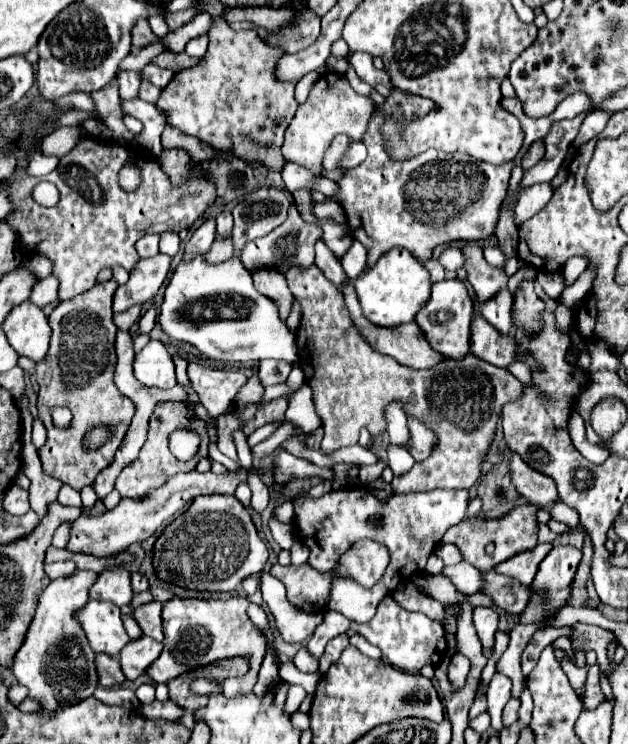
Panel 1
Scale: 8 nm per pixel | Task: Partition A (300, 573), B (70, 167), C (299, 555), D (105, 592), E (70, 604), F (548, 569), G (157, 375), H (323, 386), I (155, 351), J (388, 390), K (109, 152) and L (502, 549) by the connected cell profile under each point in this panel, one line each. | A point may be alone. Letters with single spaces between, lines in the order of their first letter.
A
B K
C
D
E
F
G I
H J
L

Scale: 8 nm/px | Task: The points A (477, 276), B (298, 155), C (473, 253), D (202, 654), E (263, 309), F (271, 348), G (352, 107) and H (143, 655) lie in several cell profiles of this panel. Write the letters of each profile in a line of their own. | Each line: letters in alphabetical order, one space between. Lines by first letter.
A C
B G
D
E F
H

